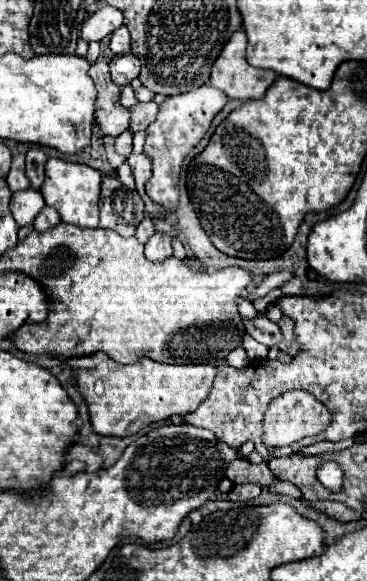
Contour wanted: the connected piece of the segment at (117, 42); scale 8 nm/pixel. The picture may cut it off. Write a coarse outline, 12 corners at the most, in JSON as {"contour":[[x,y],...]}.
{"contour":[[119,27],[109,41],[113,53],[129,51],[129,31]]}

